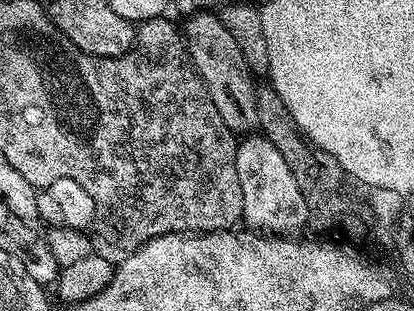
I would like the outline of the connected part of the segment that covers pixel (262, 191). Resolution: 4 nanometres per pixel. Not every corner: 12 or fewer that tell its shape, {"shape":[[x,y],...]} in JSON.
{"shape":[[267,137],[238,141],[242,221],[298,235],[300,187]]}

